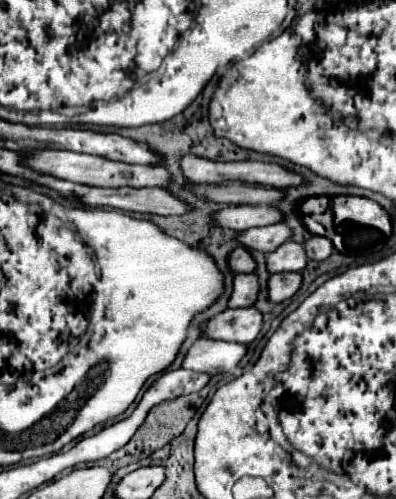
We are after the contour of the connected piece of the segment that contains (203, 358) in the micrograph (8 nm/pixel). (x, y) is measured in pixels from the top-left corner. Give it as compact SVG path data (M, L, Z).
M202 337L186 351L182 367L192 371L202 371L208 375L218 375L232 371L244 355L246 355L246 345Z

